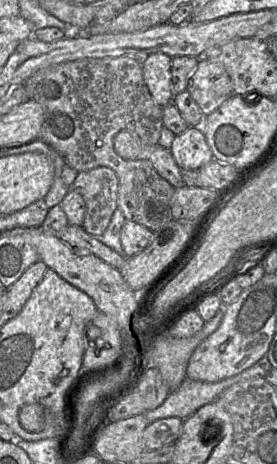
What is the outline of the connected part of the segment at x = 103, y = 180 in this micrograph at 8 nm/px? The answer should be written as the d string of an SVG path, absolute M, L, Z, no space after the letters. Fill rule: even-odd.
M97 167L79 172L71 191L81 194L86 203L82 227L92 236L106 231L113 213L118 209L119 180L109 167Z

